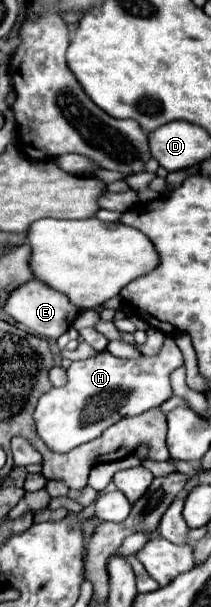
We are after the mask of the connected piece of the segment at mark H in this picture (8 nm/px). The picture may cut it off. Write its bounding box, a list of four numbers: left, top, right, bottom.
[34,335,184,453]

